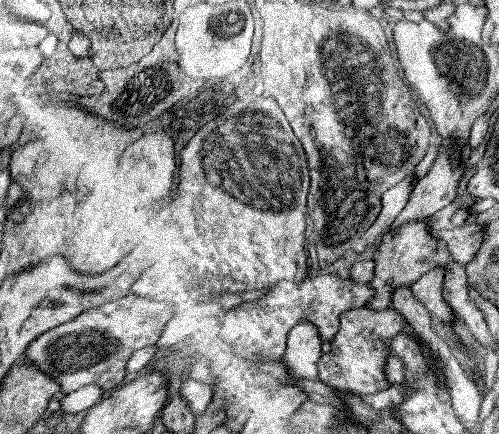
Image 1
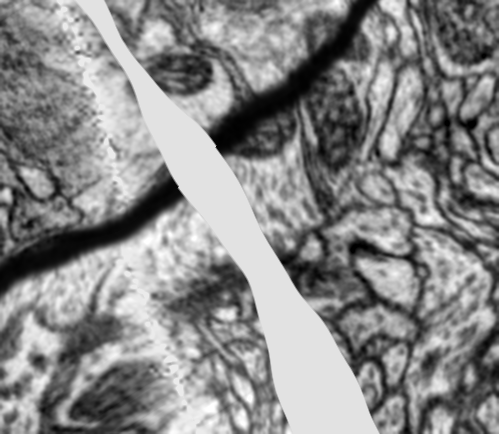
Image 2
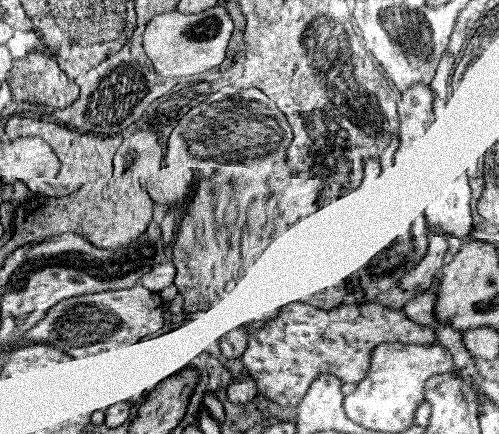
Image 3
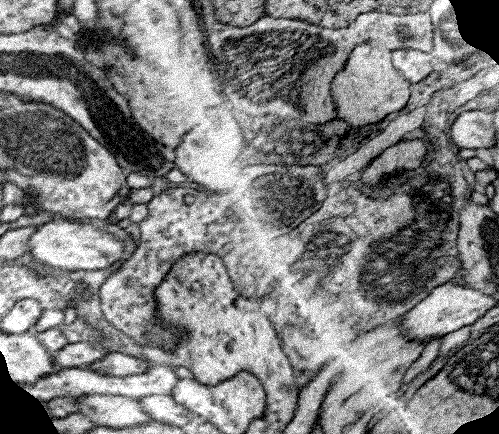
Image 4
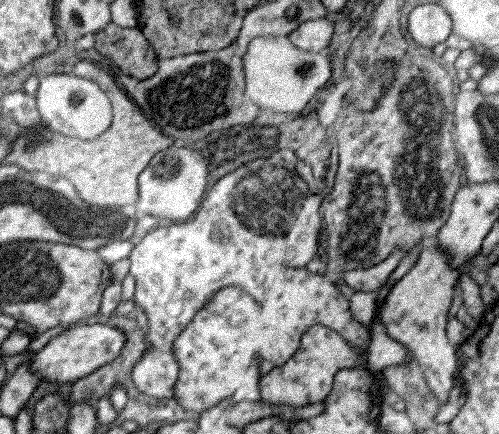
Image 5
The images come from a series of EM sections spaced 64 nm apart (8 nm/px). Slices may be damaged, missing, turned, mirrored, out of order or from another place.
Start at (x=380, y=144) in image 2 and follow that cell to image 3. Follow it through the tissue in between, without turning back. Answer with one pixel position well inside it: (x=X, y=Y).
(x=448, y=212)

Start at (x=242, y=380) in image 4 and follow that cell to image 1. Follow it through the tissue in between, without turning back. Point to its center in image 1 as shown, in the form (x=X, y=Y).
(x=354, y=369)

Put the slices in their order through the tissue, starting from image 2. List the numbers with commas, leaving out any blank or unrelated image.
2, 1, 3, 5, 4

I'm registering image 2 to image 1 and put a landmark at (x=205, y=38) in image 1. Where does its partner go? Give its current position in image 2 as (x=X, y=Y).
(x=170, y=89)

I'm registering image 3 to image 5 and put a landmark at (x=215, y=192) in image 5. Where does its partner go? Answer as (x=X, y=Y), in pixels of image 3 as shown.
(x=174, y=151)

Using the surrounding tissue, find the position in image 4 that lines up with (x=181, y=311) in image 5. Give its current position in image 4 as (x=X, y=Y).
(x=168, y=259)

